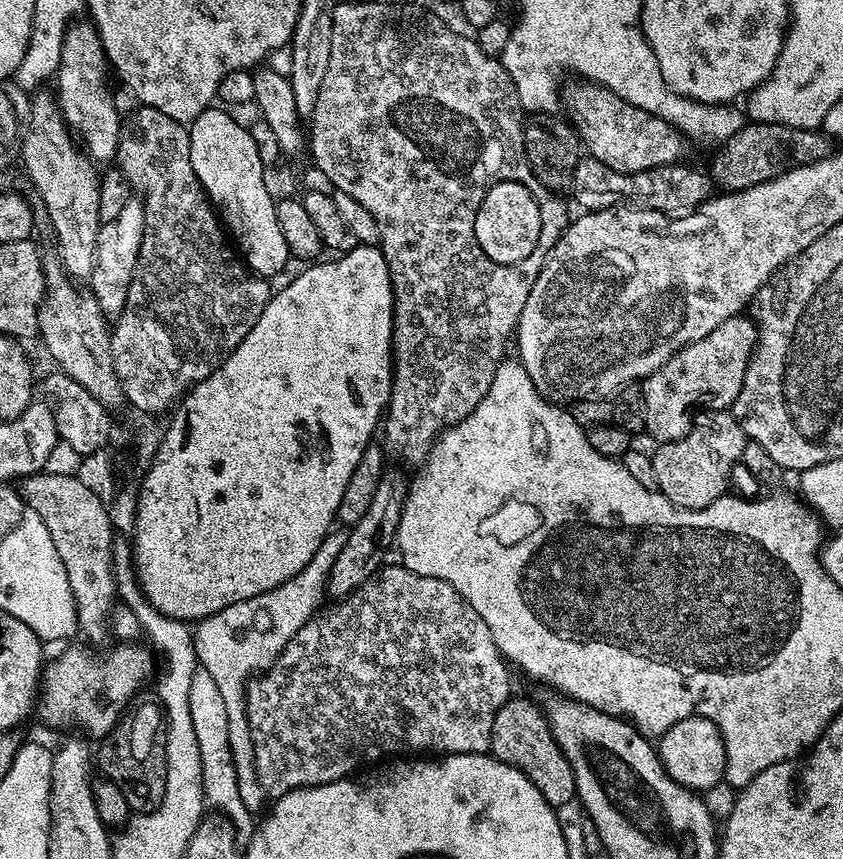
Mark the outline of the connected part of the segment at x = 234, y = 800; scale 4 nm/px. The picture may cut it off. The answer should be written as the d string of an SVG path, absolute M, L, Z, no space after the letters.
M197 667L188 688L188 703L202 759L202 782L205 801L217 811L236 818L244 808L238 772L230 742L230 714L225 691L215 685L204 668Z

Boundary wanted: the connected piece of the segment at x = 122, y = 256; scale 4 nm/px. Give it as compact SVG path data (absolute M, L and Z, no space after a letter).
M130 198L114 220L102 224L98 229L94 242L94 260L95 262L97 260L97 264L88 284L99 308L106 316L118 315L129 299L130 293L128 294L127 286L131 282L132 276L130 273L124 272L126 264L122 260L130 262L137 260L144 236L143 225L147 225L147 222L144 204L139 199Z

